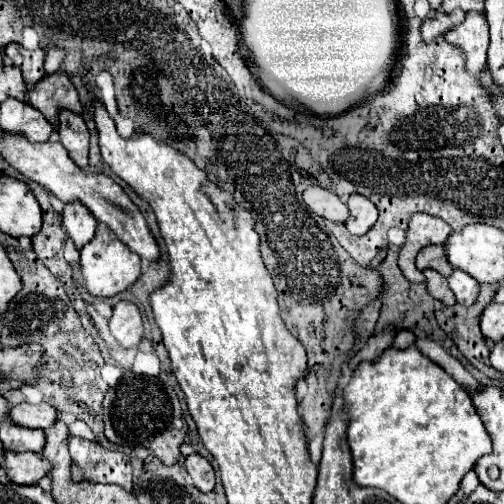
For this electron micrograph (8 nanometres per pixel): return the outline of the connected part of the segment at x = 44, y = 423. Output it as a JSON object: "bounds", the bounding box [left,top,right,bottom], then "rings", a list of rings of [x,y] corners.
{"bounds":[10,402,56,428],"rings":[[[22,402],[18,406],[12,406],[10,408],[10,420],[18,426],[24,426],[24,428],[48,428],[52,426],[52,422],[56,422],[56,410],[48,404],[48,402],[40,402],[40,404],[28,404],[28,402]]]}

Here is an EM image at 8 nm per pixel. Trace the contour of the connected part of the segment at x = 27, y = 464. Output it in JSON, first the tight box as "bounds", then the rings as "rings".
{"bounds":[2,452,50,486],"rings":[[[6,452],[2,468],[6,470],[8,480],[20,486],[28,486],[36,484],[38,478],[48,474],[50,464],[34,452]]]}

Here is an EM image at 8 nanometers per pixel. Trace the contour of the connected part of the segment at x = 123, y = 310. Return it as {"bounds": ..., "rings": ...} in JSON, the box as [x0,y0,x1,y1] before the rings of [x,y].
{"bounds":[108,302,144,348],"rings":[[[118,302],[114,306],[114,312],[108,320],[108,328],[110,328],[110,334],[124,348],[136,348],[144,336],[140,312],[132,302]]]}

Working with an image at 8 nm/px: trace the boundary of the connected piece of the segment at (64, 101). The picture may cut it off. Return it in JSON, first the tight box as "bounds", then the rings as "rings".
{"bounds":[30,72,82,138],"rings":[[[64,72],[42,78],[36,86],[30,88],[30,104],[44,114],[44,118],[54,126],[54,138],[58,132],[58,112],[70,110],[82,114],[78,92],[70,78]]]}

